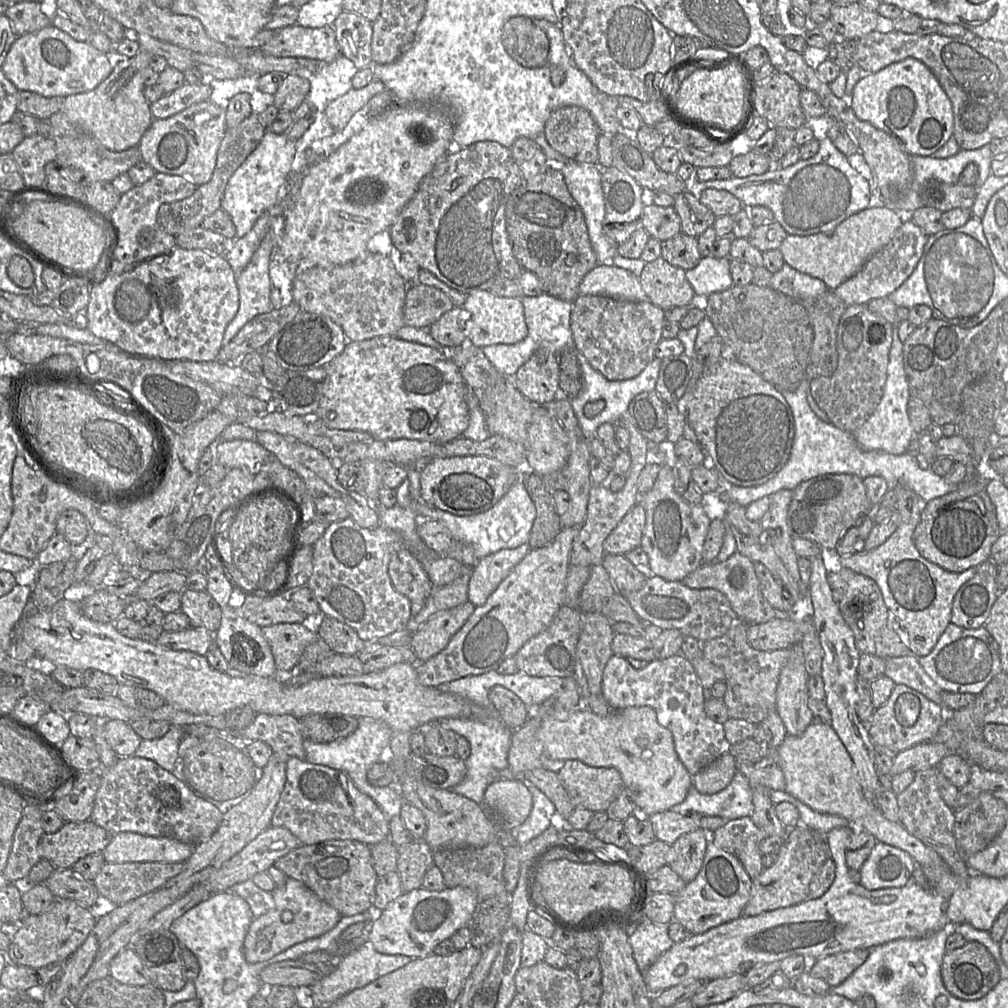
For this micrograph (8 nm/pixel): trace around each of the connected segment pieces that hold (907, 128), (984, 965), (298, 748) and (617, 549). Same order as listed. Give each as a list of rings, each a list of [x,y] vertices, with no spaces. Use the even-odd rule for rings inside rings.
[[[914,58],[890,64],[876,73],[863,74],[853,89],[851,109],[859,120],[886,132],[910,155],[931,156],[953,136],[954,117],[951,101],[929,68]]]
[[[968,941],[960,948],[946,951],[941,963],[941,977],[947,991],[962,1000],[984,997],[1001,979],[993,955],[977,941]]]
[[[257,714],[242,731],[239,741],[263,741],[281,757],[305,760],[300,719],[292,715]]]
[[[640,505],[633,506],[603,543],[605,554],[622,554],[641,546],[646,524],[646,512]]]

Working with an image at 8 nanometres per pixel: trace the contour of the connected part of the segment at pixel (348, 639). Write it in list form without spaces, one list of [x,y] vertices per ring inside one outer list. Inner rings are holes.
[[[319,616],[316,631],[335,653],[356,656],[367,645],[353,628],[331,617]]]

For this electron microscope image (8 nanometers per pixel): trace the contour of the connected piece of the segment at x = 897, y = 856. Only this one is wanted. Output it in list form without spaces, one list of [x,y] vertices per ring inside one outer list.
[[[877,842],[869,857],[859,870],[860,885],[867,890],[904,887],[911,881],[916,862],[905,851],[896,847]]]

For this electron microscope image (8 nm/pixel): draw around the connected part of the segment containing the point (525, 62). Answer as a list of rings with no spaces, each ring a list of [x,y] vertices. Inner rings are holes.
[[[531,17],[508,19],[502,28],[502,42],[508,56],[525,68],[540,68],[548,63],[549,37]]]

